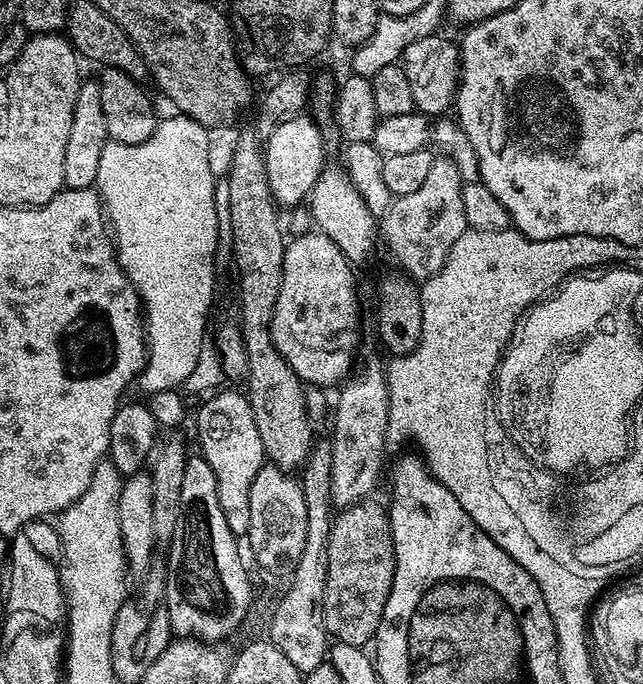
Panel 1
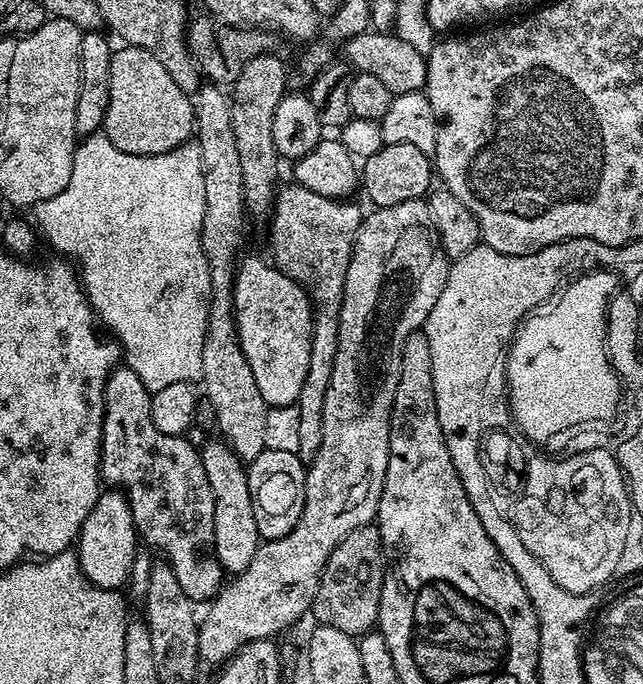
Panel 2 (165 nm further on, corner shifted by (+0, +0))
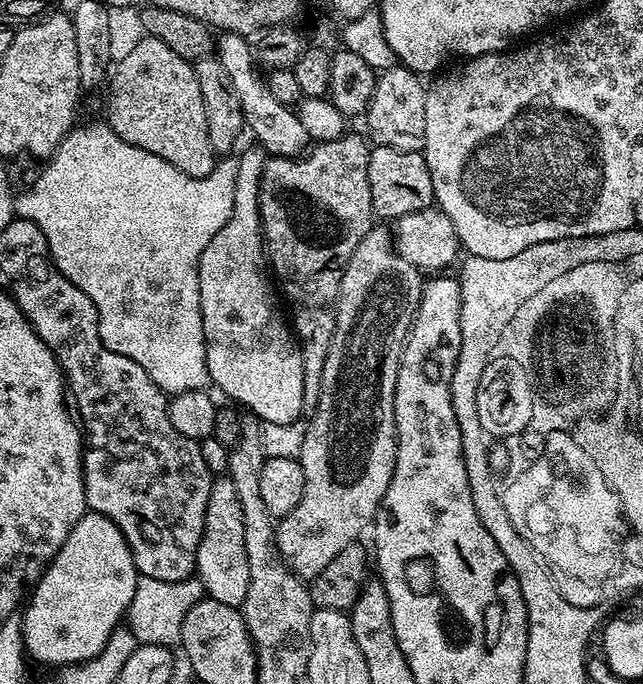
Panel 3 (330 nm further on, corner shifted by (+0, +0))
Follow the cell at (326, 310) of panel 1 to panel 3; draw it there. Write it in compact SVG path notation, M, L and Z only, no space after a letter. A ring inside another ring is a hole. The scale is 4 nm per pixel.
M259 146L251 147L238 156L234 210L226 226L206 242L206 250L202 250L202 258L198 262L208 378L230 399L237 400L232 402L257 420L263 423L294 423L304 412L302 354L285 313L284 316L280 313L281 301L266 255L264 227L260 221L260 175L266 153Z

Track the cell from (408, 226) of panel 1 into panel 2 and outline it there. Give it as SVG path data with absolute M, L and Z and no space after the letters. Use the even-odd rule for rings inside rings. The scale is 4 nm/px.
M427 199L398 202L398 206L376 208L372 213L365 215L360 221L360 229L354 242L354 250L350 258L350 266L346 270L344 283L344 301L340 315L340 329L338 330L338 354L334 358L334 374L330 376L330 390L326 390L326 406L322 406L322 446L318 446L316 457L307 465L304 478L304 509L290 534L277 540L265 540L259 550L254 554L250 566L242 573L233 575L216 593L214 599L207 605L208 613L203 613L198 624L198 650L200 659L205 665L223 665L232 659L241 648L255 640L272 640L279 632L284 632L303 612L307 613L314 602L314 594L318 590L318 582L322 578L322 570L330 558L330 554L350 534L350 530L358 530L358 526L366 526L376 519L376 511L382 498L382 490L386 482L388 469L388 455L390 454L390 426L392 425L392 407L394 406L394 390L398 390L398 374L402 374L402 346L406 346L406 338L410 334L421 331L428 320L430 310L434 310L434 302L438 302L438 294L442 294L442 286L446 286L450 257L442 250L432 215L428 209Z

